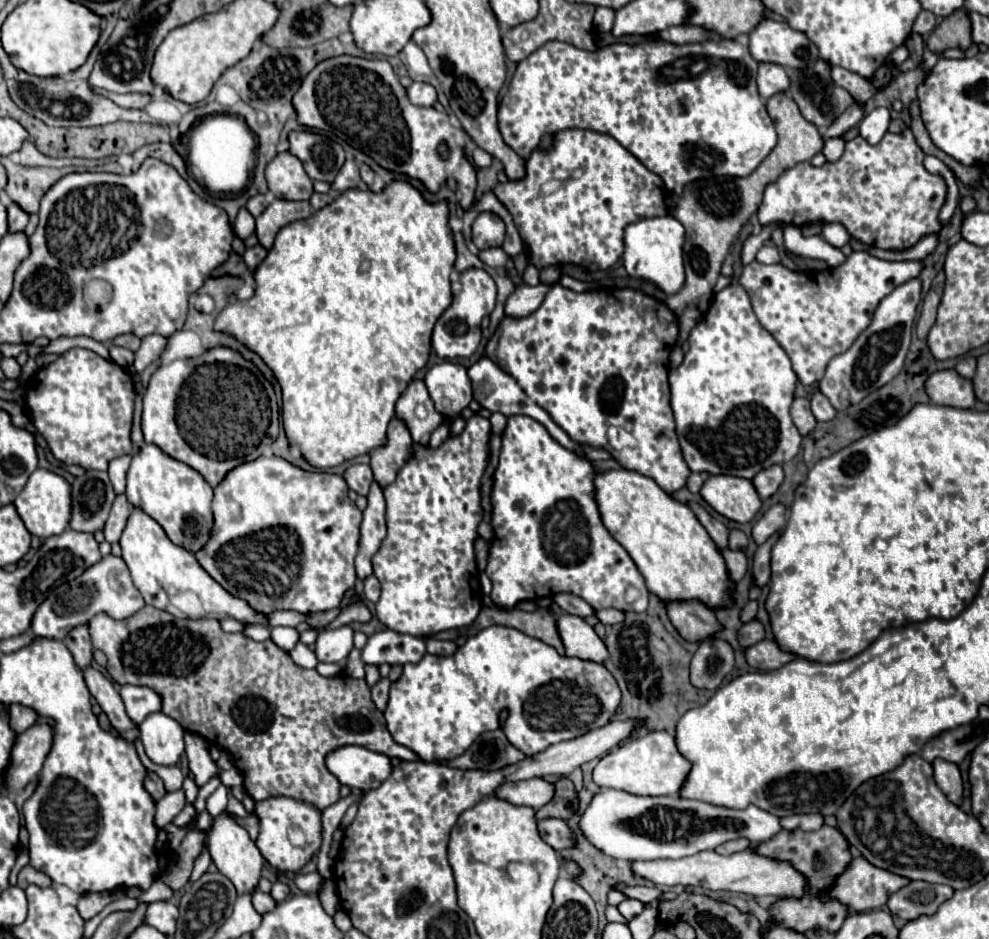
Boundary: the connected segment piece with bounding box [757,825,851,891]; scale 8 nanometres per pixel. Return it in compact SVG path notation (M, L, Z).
M823 825L819 831L809 831L809 833L805 833L805 831L779 831L773 839L761 843L757 847L757 851L761 855L785 859L785 861L793 863L797 871L803 871L803 875L807 875L813 891L827 889L831 885L831 881L835 879L835 875L843 873L843 869L851 861L851 853L849 853L849 845L847 845L845 837L829 825Z

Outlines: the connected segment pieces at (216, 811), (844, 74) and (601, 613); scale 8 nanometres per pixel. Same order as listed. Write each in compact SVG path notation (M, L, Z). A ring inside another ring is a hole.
M219 785L209 797L207 797L207 811L211 817L217 817L225 811L227 797L225 797L225 785Z
M831 67L831 77L835 79L835 83L839 83L843 89L847 89L855 101L869 101L875 93L875 89L871 87L871 83L867 79L863 79L859 73L853 73L849 69L843 67Z
M599 609L599 611L595 611L595 617L597 617L603 625L613 625L613 623L623 621L623 613L617 611L617 609Z

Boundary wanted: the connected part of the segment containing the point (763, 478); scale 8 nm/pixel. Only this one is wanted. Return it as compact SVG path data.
M781 465L767 467L767 469L759 471L759 475L755 475L751 481L753 481L759 497L761 497L761 499L767 499L767 497L771 497L771 495L777 491L777 487L781 485L781 481L783 481L783 469L781 469Z

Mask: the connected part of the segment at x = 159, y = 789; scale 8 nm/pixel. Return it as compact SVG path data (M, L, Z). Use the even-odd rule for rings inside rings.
M147 771L144 787L149 792L154 802L159 801L165 794L166 790L161 778L151 771Z

